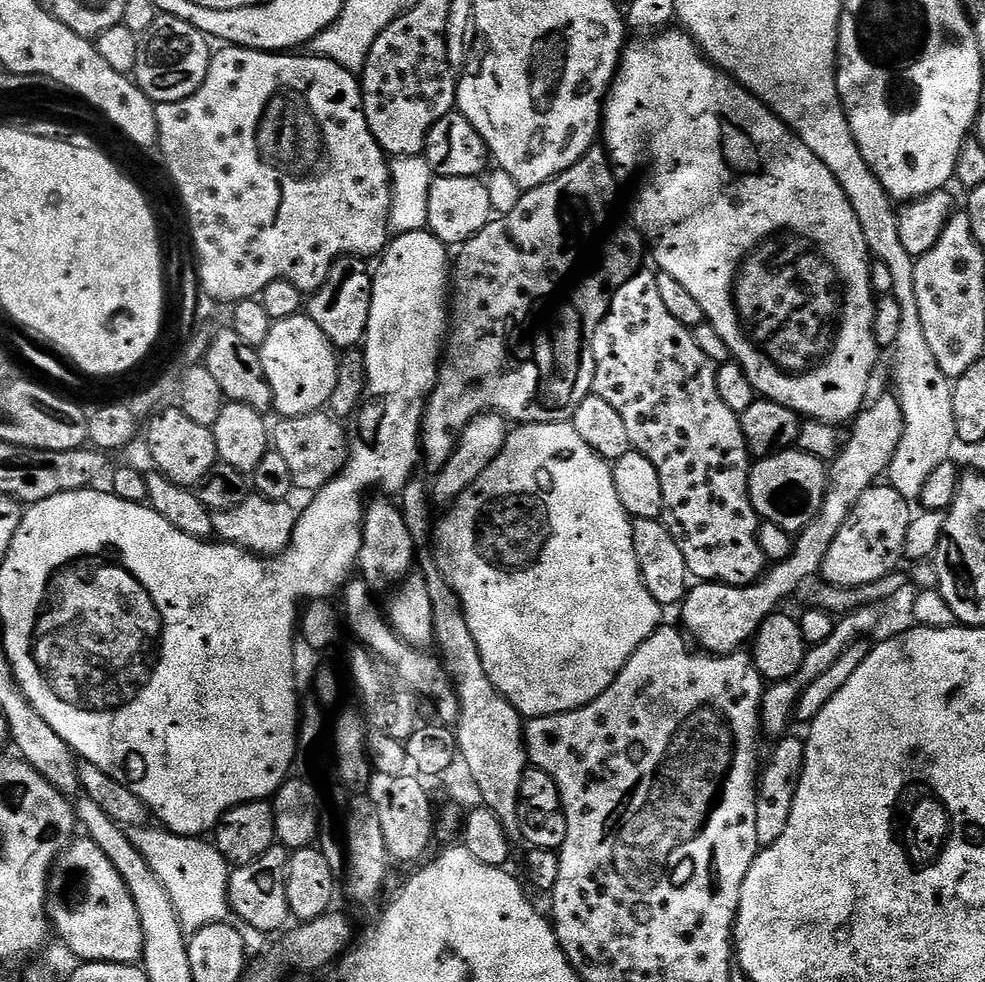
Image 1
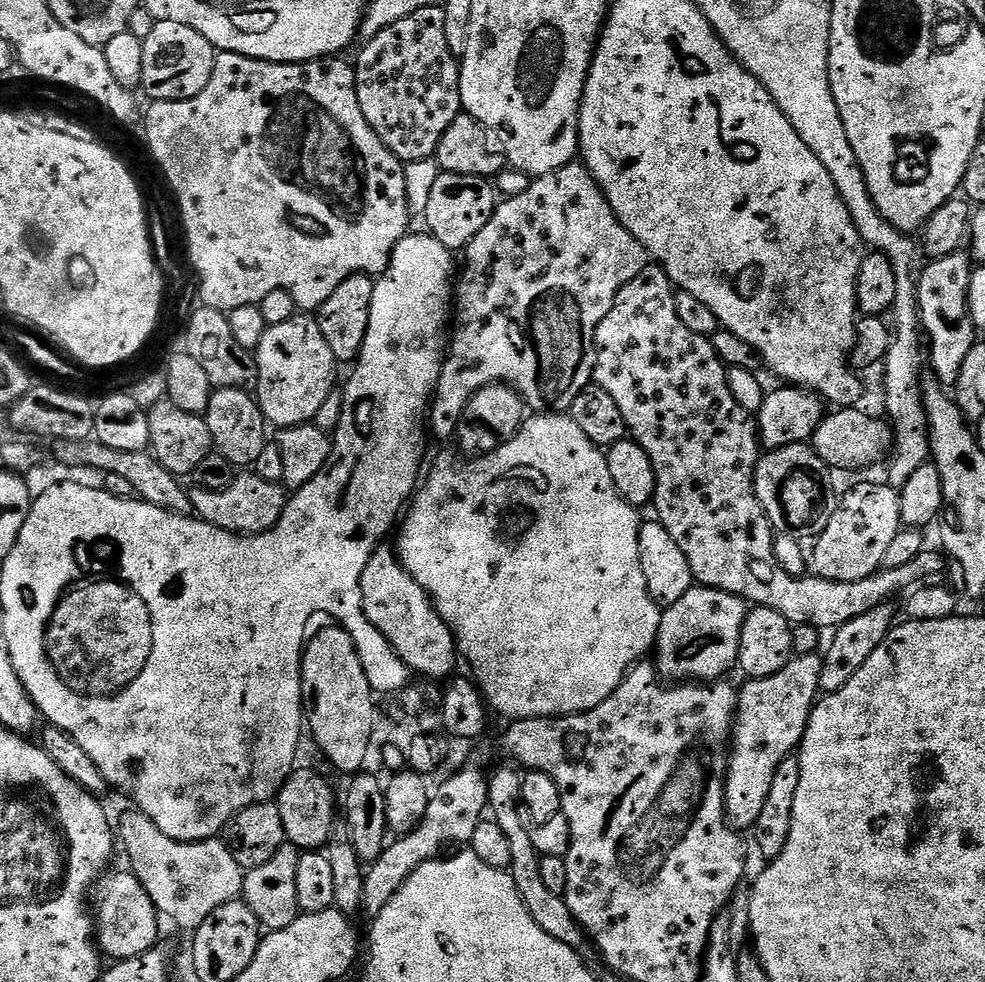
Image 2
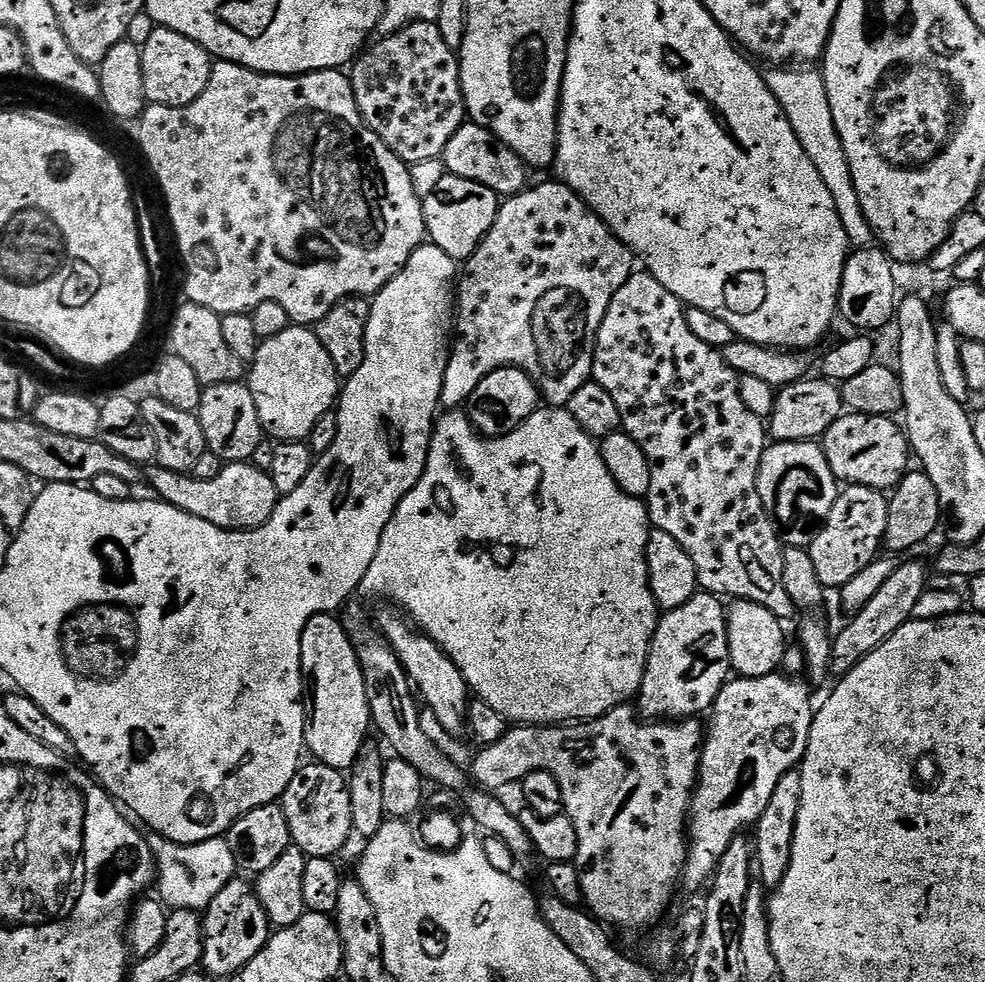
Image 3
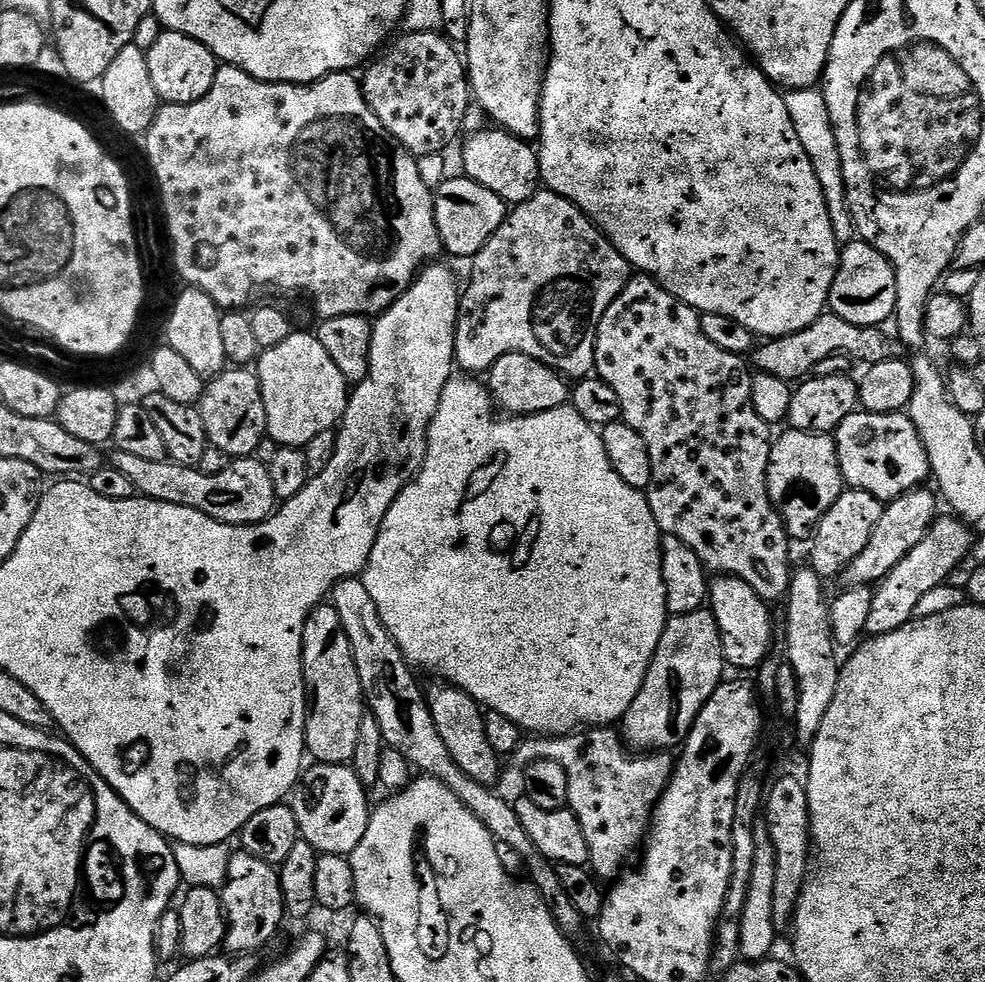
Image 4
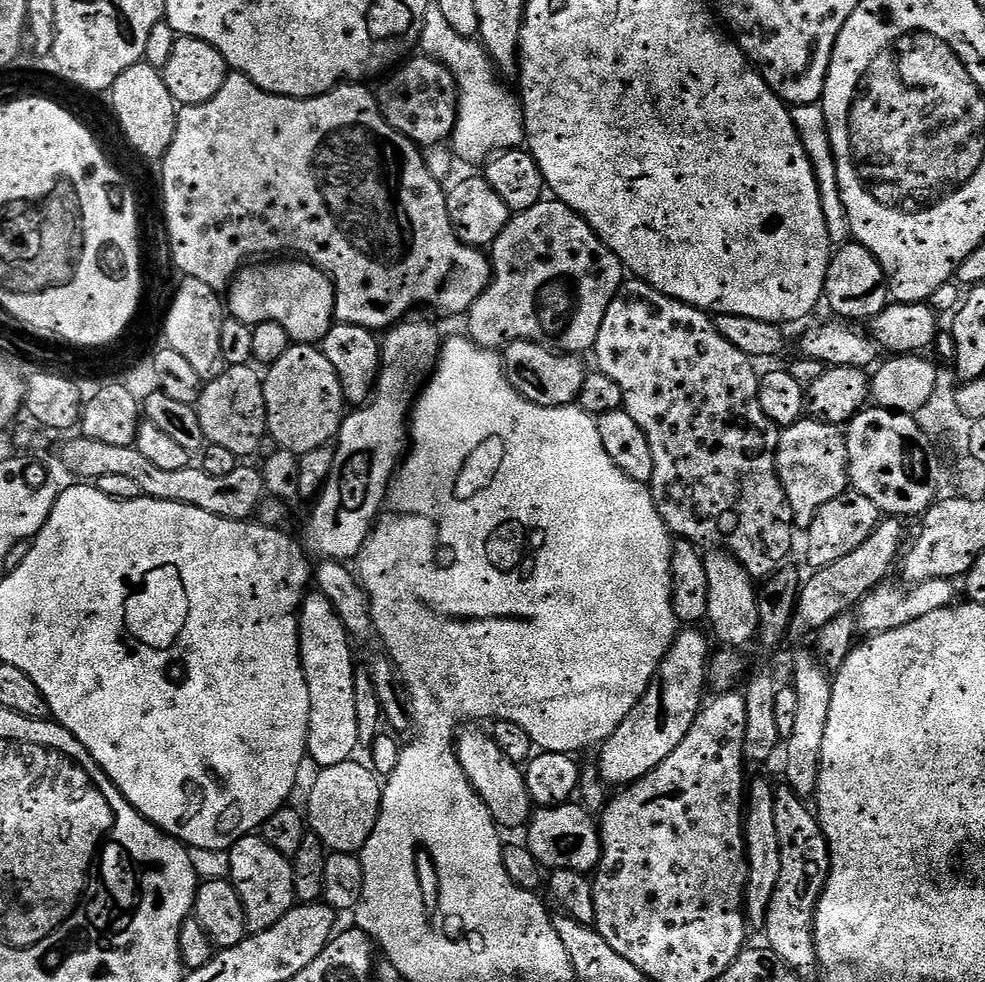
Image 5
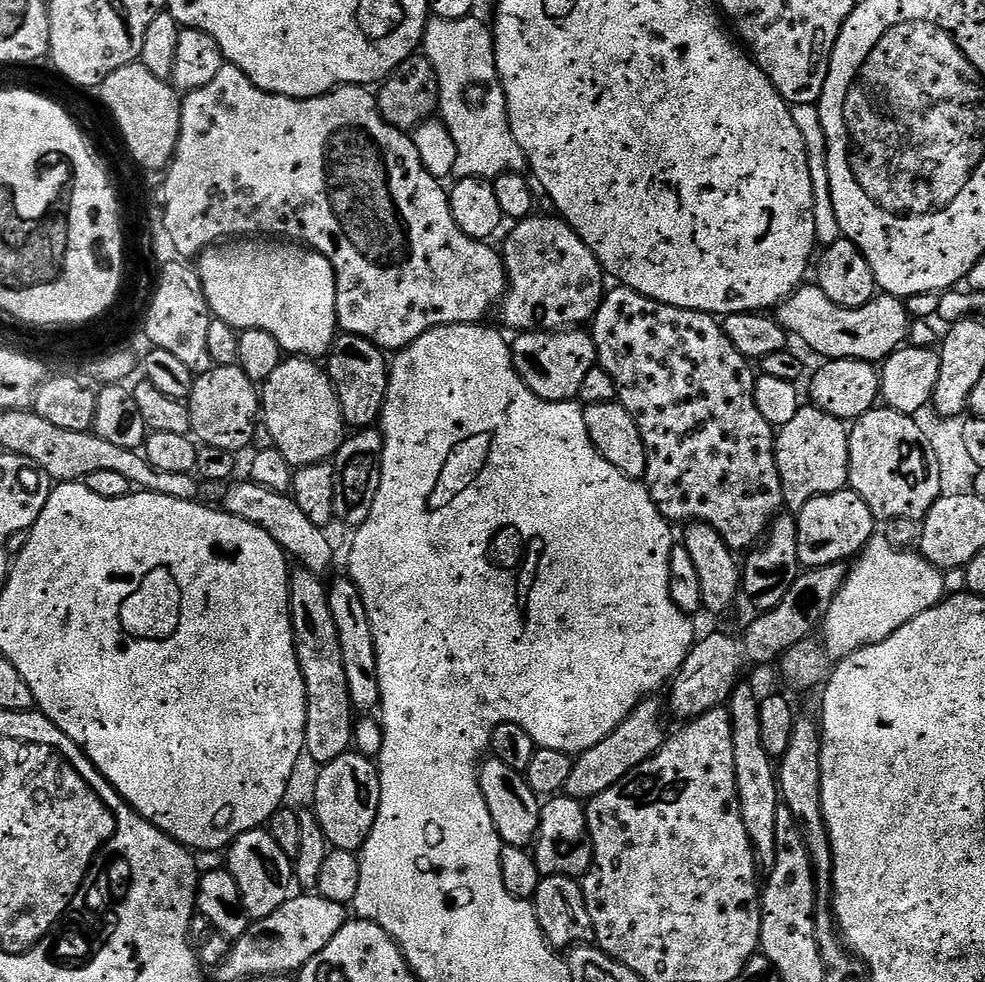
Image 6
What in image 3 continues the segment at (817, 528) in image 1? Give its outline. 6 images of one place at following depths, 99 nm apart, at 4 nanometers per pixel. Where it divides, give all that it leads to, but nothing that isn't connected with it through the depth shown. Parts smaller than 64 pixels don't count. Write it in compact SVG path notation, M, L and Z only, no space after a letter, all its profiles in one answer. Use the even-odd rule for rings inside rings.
M703 590L677 608L667 609L659 617L656 633L652 635L652 648L648 651L648 665L638 693L638 708L645 717L663 718L668 722L679 722L707 713L718 698L722 686L727 684L732 672L728 649L728 613L721 597Z

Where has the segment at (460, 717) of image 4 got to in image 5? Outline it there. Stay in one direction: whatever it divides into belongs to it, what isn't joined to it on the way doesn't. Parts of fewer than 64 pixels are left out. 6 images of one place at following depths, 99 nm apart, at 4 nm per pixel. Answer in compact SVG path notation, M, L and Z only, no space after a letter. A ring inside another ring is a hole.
M468 726L464 733L461 731L455 737L454 747L456 757L471 782L473 790L482 798L482 802L488 807L492 819L496 821L501 829L520 828L527 825L533 811L534 805L530 794L526 790L524 773L521 765L515 764L498 746L492 741L487 731L479 732L479 727Z

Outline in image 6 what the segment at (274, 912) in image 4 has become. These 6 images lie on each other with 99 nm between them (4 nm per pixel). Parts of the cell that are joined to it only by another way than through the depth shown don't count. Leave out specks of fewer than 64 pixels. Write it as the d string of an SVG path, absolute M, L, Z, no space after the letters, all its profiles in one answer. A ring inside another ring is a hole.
M263 827L243 832L232 841L226 852L226 868L232 873L234 882L238 882L238 890L242 890L242 906L249 921L255 922L274 914L274 910L278 910L278 906L285 904L293 895L293 857L288 856Z

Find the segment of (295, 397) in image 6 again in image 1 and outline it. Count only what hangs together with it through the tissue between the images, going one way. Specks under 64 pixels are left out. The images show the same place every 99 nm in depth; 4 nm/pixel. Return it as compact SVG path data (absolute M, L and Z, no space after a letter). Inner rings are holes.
M307 314L291 316L275 321L266 337L266 342L260 349L260 361L264 371L264 381L272 391L272 408L277 417L305 416L311 412L321 411L327 405L330 394L334 394L334 385L338 383L338 350L322 334L318 322L311 320Z

